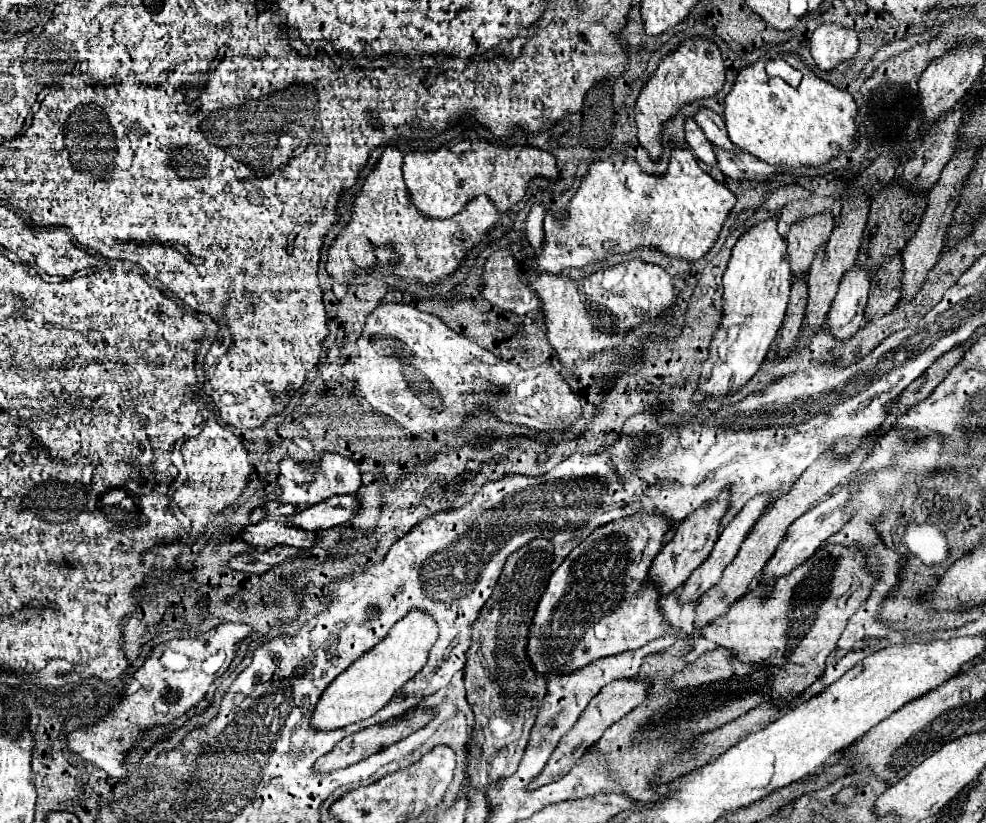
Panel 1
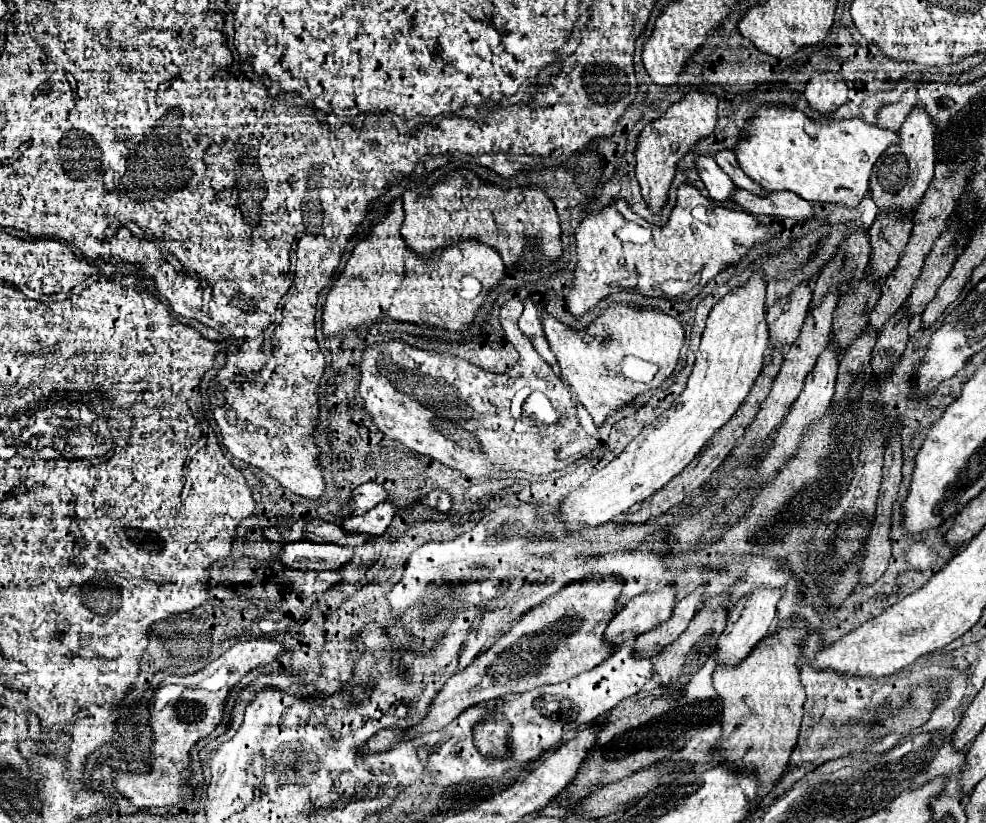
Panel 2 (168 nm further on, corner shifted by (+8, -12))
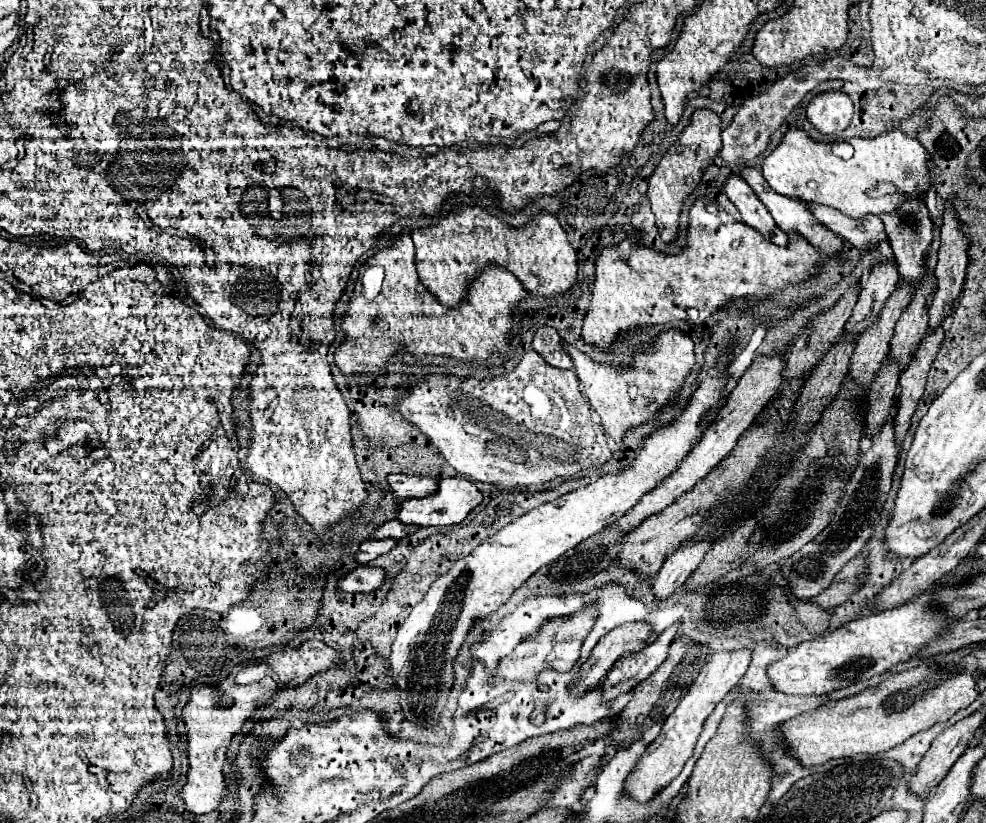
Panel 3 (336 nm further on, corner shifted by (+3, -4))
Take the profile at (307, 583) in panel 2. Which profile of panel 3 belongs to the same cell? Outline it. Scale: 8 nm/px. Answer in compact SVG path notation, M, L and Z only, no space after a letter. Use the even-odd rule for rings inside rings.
M362 565L360 569L350 571L348 575L338 579L338 587L342 591L354 591L354 593L372 593L382 587L386 579L386 569L382 567L370 567Z

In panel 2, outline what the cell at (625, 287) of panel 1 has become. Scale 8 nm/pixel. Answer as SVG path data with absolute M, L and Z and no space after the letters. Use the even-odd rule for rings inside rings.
M609 303L601 311L601 315L583 329L573 329L545 311L541 317L543 317L541 323L543 323L545 337L561 367L561 379L565 381L571 393L575 416L587 434L595 437L597 441L599 434L596 425L601 425L611 411L619 409L621 405L631 403L639 393L659 387L673 373L679 359L679 351L683 347L683 339L685 339L685 331L677 319L673 319L671 315L665 315L661 309L641 307L635 303Z

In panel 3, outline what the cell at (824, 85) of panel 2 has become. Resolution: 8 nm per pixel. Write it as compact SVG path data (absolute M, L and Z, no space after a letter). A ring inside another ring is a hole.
M826 91L810 101L806 117L818 133L838 135L852 121L852 101L846 93Z

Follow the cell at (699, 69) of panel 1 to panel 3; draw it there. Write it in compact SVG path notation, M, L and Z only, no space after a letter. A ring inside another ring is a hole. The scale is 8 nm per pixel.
M708 109L694 111L690 125L680 135L680 141L666 151L654 175L650 177L648 199L652 203L652 213L656 215L656 227L664 243L672 243L676 239L680 229L680 211L682 211L684 199L696 191L704 171L712 165L714 157L720 153L720 147L722 147L720 131L722 131L720 117L714 111L708 111Z

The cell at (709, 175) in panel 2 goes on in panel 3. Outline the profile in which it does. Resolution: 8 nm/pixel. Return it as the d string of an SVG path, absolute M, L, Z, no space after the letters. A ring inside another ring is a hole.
M730 177L724 183L724 191L728 195L728 199L738 207L742 219L746 225L754 227L756 231L760 231L766 239L774 241L780 247L788 245L788 239L784 235L784 231L780 231L780 227L776 227L772 215L768 213L768 209L762 205L762 201L756 197L756 193L752 191L752 187L748 187L744 183L742 177Z

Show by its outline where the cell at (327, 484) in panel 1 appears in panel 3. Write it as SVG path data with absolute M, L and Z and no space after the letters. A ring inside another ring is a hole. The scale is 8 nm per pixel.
M388 475L388 485L402 499L426 497L438 491L438 481L434 477L418 477L418 475Z

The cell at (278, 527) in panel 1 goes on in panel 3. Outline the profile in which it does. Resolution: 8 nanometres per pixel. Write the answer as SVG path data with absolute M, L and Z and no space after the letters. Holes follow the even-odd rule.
M370 539L360 545L356 559L360 565L366 565L366 563L374 561L376 557L388 553L392 547L396 547L396 539Z

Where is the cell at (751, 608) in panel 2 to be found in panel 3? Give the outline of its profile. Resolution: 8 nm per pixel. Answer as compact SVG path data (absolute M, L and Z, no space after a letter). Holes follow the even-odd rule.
M738 649L738 651L720 651L708 659L708 663L702 667L700 675L680 701L680 705L674 709L674 713L664 721L660 735L646 747L646 753L638 759L634 771L624 781L622 791L630 795L632 799L640 803L648 803L656 793L660 793L684 767L684 763L692 757L696 741L704 729L704 721L712 715L714 707L740 685L740 679L746 673L746 667L750 663L750 651Z

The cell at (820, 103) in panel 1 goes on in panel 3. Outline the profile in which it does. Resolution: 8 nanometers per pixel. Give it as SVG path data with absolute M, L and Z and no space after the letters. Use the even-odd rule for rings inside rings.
M790 129L782 143L768 155L762 163L762 175L776 191L778 195L786 195L790 199L798 199L802 203L818 203L818 205L828 205L838 211L842 211L850 219L866 219L868 215L884 215L884 213L900 213L902 203L906 197L912 197L916 201L926 203L926 195L932 187L936 187L936 179L932 177L932 163L930 163L930 153L920 145L918 139L908 137L900 129L888 131L884 135L878 135L874 139L860 139L852 137L848 143L854 147L854 157L844 161L836 157L830 151L828 143L814 143L804 129Z

